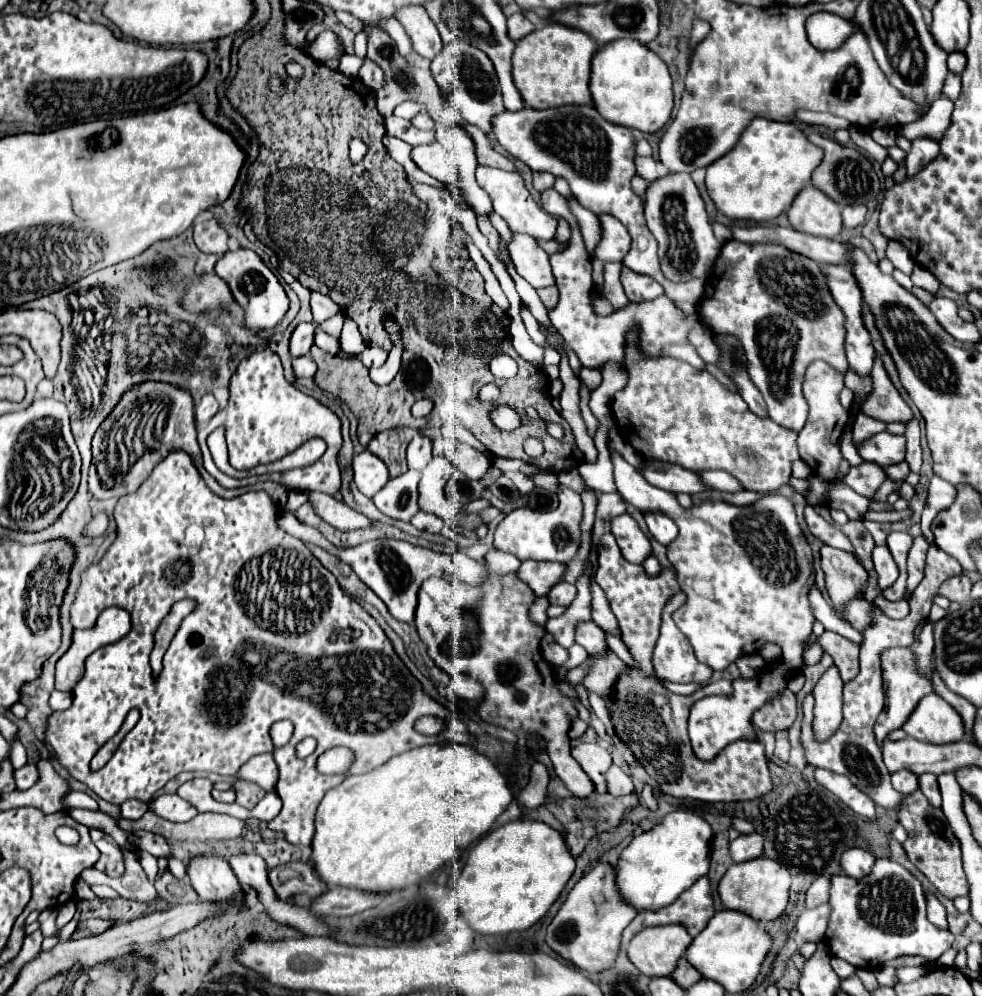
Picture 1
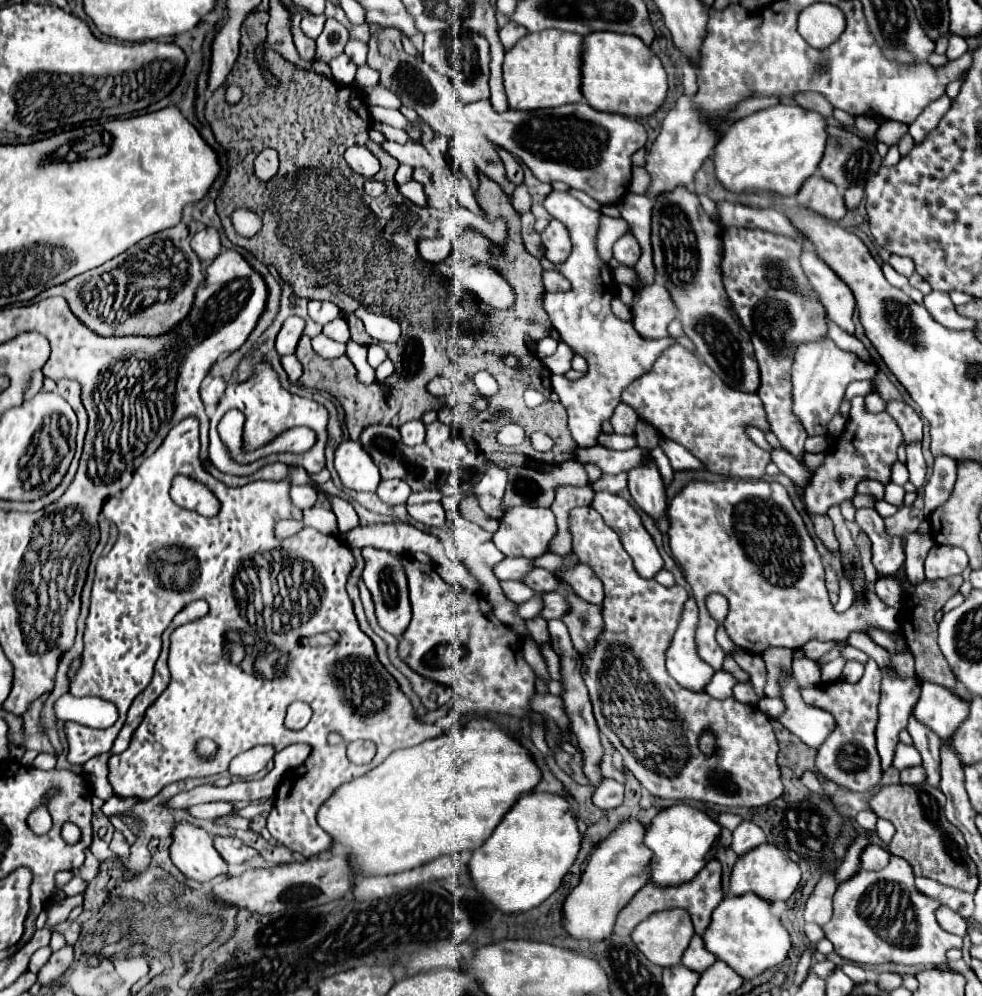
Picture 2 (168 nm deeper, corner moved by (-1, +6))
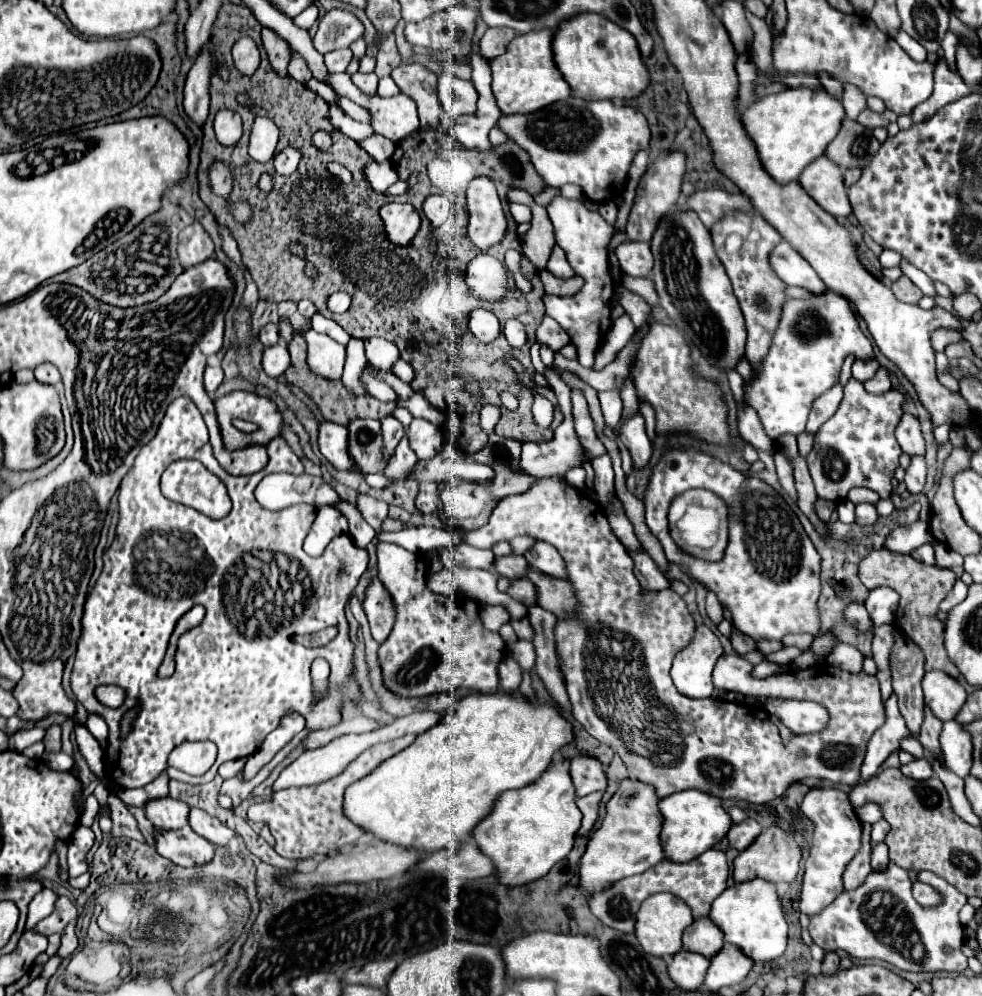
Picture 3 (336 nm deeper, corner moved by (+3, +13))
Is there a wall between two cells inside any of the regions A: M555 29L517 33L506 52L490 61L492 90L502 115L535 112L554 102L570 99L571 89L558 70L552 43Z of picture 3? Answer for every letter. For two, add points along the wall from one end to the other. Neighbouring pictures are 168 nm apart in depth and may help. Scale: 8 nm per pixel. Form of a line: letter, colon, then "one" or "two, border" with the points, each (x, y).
A: one

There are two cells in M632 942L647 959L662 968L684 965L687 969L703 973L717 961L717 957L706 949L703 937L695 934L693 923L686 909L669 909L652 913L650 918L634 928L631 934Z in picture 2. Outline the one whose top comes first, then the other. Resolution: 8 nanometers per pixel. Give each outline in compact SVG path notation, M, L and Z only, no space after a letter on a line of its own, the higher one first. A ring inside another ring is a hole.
M675 908L652 913L650 918L645 919L634 928L631 939L635 943L636 948L651 963L662 968L668 968L681 964L682 955L686 951L687 946L690 946L694 934L693 923L686 909Z
M694 934L690 946L687 946L686 951L684 951L682 955L681 965L702 974L706 969L710 968L710 965L714 964L715 961L717 961L717 957L706 949L703 937Z

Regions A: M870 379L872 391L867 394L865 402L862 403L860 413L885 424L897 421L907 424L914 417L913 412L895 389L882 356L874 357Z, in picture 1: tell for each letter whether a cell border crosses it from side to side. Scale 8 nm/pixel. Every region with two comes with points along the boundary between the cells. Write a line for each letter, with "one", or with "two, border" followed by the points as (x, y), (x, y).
A: one

